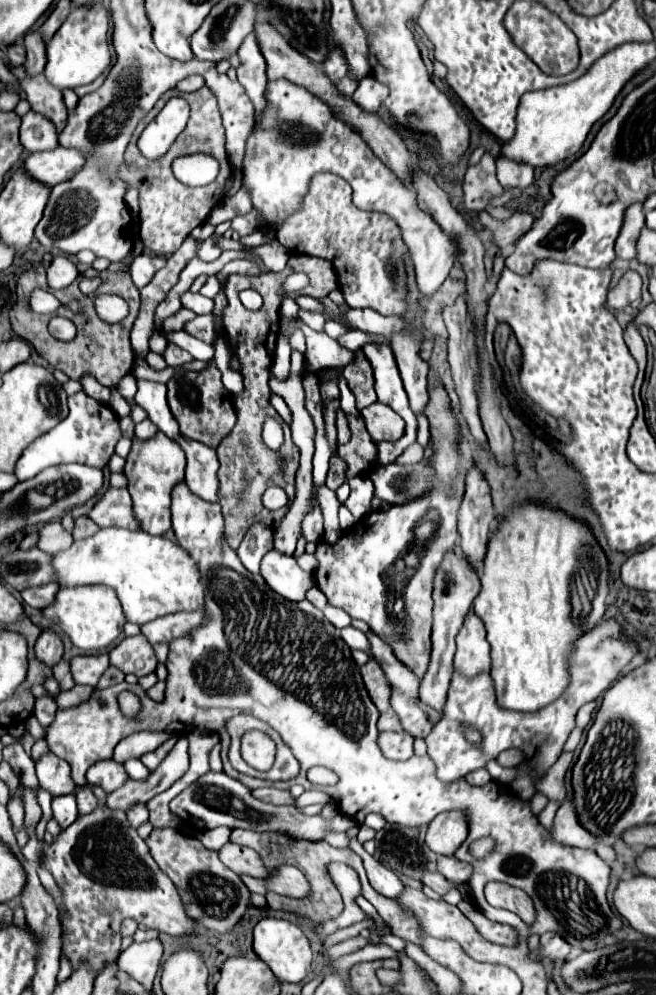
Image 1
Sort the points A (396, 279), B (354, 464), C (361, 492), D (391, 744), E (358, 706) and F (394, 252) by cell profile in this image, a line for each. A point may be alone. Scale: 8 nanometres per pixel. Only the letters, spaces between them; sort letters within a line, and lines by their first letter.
A F
B
C
D
E

